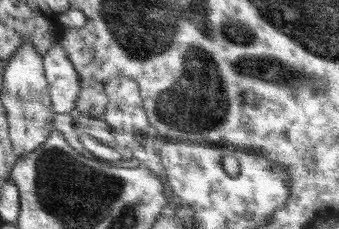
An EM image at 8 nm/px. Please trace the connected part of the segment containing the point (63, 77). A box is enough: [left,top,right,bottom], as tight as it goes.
[42,41,80,113]

